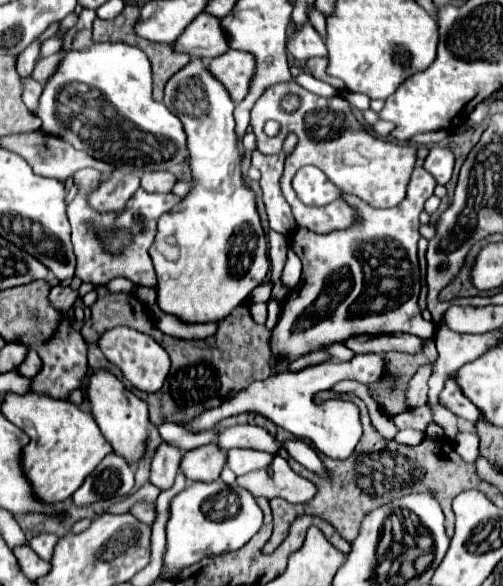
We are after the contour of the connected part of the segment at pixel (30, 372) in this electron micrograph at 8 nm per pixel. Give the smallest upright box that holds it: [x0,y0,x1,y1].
[18,351,41,377]

